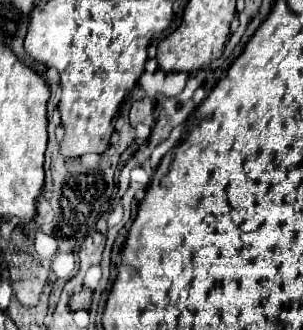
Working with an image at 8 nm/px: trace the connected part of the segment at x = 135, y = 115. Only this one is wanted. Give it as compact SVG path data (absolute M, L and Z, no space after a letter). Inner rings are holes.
M143 97L143 99L135 101L135 103L131 105L131 125L133 125L133 127L135 127L137 123L153 125L153 123L155 123L153 111L155 111L155 101L153 101L151 97Z

